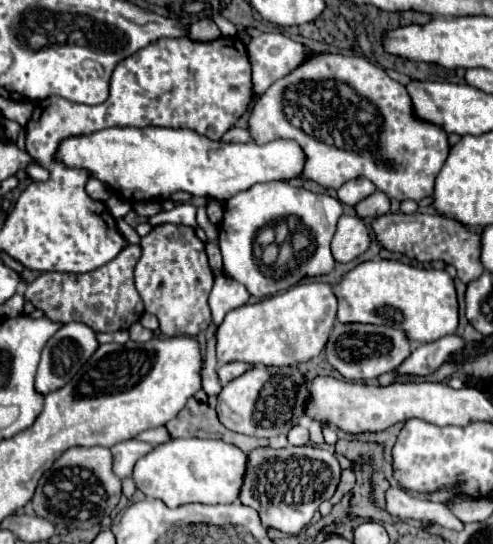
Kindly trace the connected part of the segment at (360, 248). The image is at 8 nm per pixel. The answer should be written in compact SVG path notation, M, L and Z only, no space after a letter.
M342 215L332 239L332 253L334 259L340 263L348 263L362 255L372 243L370 231L358 217Z

